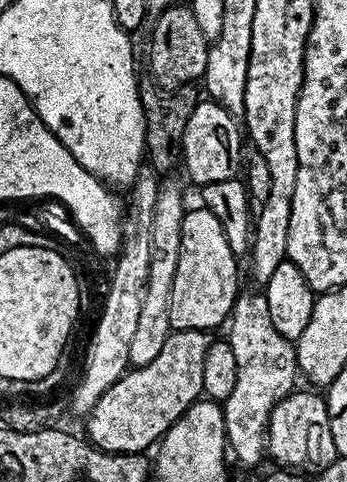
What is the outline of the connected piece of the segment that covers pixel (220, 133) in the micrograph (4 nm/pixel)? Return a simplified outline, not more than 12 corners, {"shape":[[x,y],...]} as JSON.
{"shape":[[198,102],[181,143],[194,185],[223,182],[243,164],[238,117]]}

